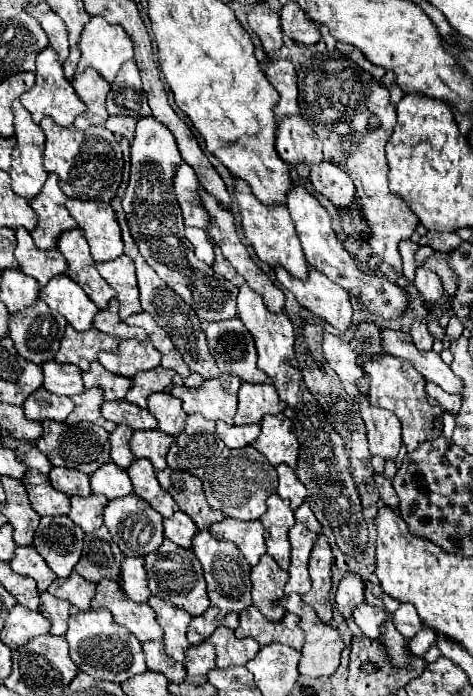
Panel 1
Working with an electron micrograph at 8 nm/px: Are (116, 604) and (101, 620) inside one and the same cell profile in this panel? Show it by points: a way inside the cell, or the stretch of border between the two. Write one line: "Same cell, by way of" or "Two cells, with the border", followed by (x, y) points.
Two cells, with the border (91, 608), (109, 611), (114, 616), (114, 621), (128, 629), (142, 644)

